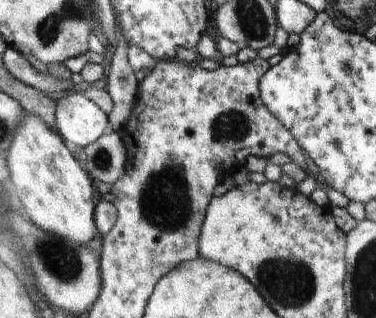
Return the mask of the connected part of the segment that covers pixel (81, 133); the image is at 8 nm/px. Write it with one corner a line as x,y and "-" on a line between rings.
77,93
60,98
54,121
57,134
80,150
98,141
109,126
107,115
94,102

